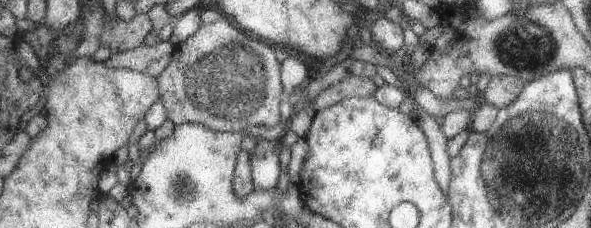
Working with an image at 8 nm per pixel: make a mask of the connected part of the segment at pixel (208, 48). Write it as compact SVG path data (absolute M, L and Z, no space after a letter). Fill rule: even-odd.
M230 18L206 23L176 49L171 65L159 76L162 100L168 118L176 126L198 123L215 131L244 131L249 126L278 126L282 120L282 104L286 101L283 63L276 58L272 42L266 42L249 30L242 30Z

